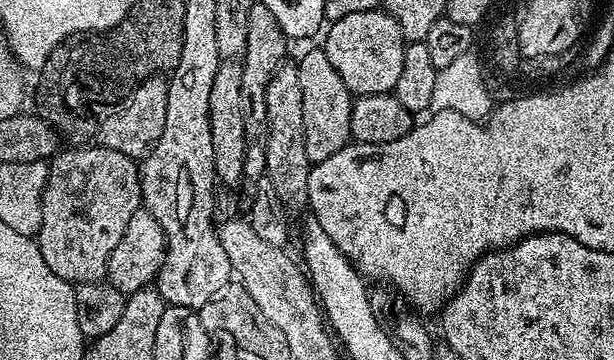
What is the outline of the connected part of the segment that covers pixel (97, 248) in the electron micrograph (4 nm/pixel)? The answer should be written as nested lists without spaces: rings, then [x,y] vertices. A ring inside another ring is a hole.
[[[79,144],[76,150],[60,149],[50,159],[47,187],[43,193],[43,223],[37,235],[37,243],[45,263],[67,282],[98,282],[107,273],[107,261],[117,248],[129,216],[141,208],[143,189],[139,183],[141,166],[136,159],[125,156],[102,144]]]

